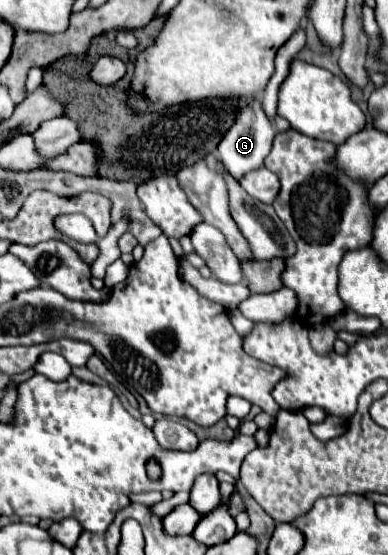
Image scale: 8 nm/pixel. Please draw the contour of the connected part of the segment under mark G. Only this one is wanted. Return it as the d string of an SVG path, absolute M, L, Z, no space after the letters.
M251 99L251 101L243 103L239 107L231 129L219 141L219 147L217 147L219 159L225 163L225 167L229 169L229 173L239 179L243 173L253 171L253 169L259 169L263 165L263 159L271 151L273 137L275 137L275 129L273 129L271 119L265 115L261 101L259 99Z

